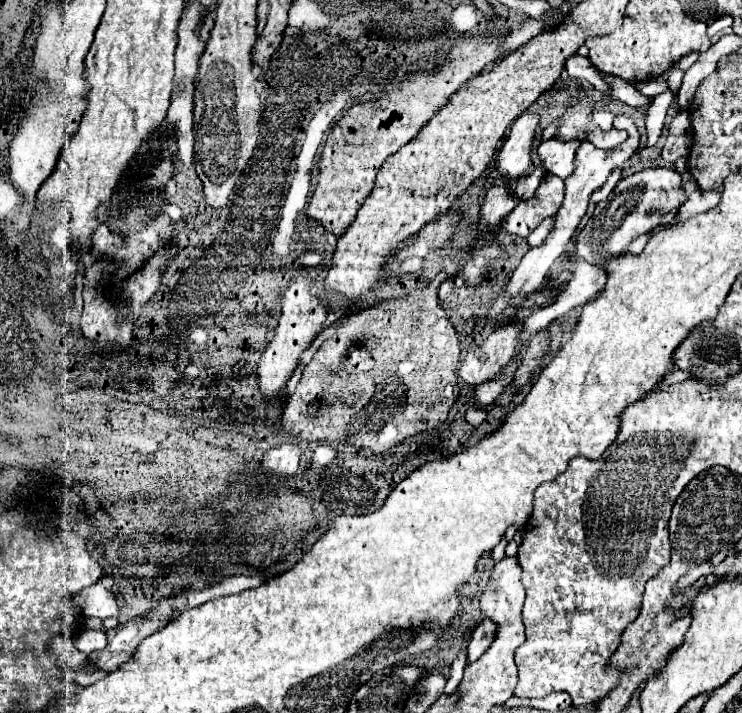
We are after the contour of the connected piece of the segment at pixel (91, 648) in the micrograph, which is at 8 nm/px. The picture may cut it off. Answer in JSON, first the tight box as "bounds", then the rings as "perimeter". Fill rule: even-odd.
{"bounds":[75,630,108,654],"perimeter":[[[83,630],[77,640],[75,640],[75,646],[77,650],[85,652],[85,654],[91,654],[91,652],[103,650],[108,643],[107,634],[103,630]]]}

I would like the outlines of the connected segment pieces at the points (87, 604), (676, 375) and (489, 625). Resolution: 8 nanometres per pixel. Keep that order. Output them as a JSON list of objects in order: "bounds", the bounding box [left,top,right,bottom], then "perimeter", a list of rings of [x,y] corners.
[{"bounds":[75,584,119,618],"perimeter":[[[93,584],[85,588],[79,596],[75,596],[75,602],[81,606],[83,616],[91,618],[109,618],[109,616],[119,616],[119,604],[117,604],[117,594],[103,588],[103,584]]]},{"bounds":[655,370,692,391],"perimeter":[[[682,370],[673,371],[663,379],[663,382],[661,382],[655,391],[659,390],[659,388],[663,388],[663,386],[670,386],[671,384],[675,384],[690,378],[692,378],[692,374],[689,372]]]},{"bounds":[467,620,499,662],"perimeter":[[[483,620],[471,634],[471,640],[469,640],[469,648],[467,648],[467,658],[469,662],[475,662],[495,640],[495,632],[499,628],[495,628],[495,622],[493,620]]]}]

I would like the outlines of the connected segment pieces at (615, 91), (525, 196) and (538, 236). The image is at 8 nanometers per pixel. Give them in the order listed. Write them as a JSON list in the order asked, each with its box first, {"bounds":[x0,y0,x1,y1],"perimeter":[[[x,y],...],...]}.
[{"bounds":[601,74,651,108],"perimeter":[[[601,74],[601,80],[609,84],[609,96],[611,96],[611,98],[617,98],[617,100],[621,100],[621,102],[633,106],[633,108],[639,108],[639,106],[643,106],[643,104],[647,104],[647,102],[651,100],[651,98],[643,96],[641,92],[637,92],[637,90],[633,88],[633,84],[625,82],[625,80],[617,78],[617,76]]]},{"bounds":[515,166,547,200],"perimeter":[[[539,166],[539,168],[533,168],[529,174],[521,176],[521,178],[517,180],[517,190],[515,190],[517,198],[519,198],[519,200],[531,200],[531,198],[535,196],[537,188],[541,186],[545,174],[547,174],[545,168]]]},{"bounds":[527,216,555,246],"perimeter":[[[549,216],[549,218],[545,218],[531,234],[529,234],[529,238],[527,238],[527,242],[531,244],[531,246],[539,246],[545,238],[547,238],[547,234],[553,230],[553,224],[555,224],[555,218],[553,216]]]}]

